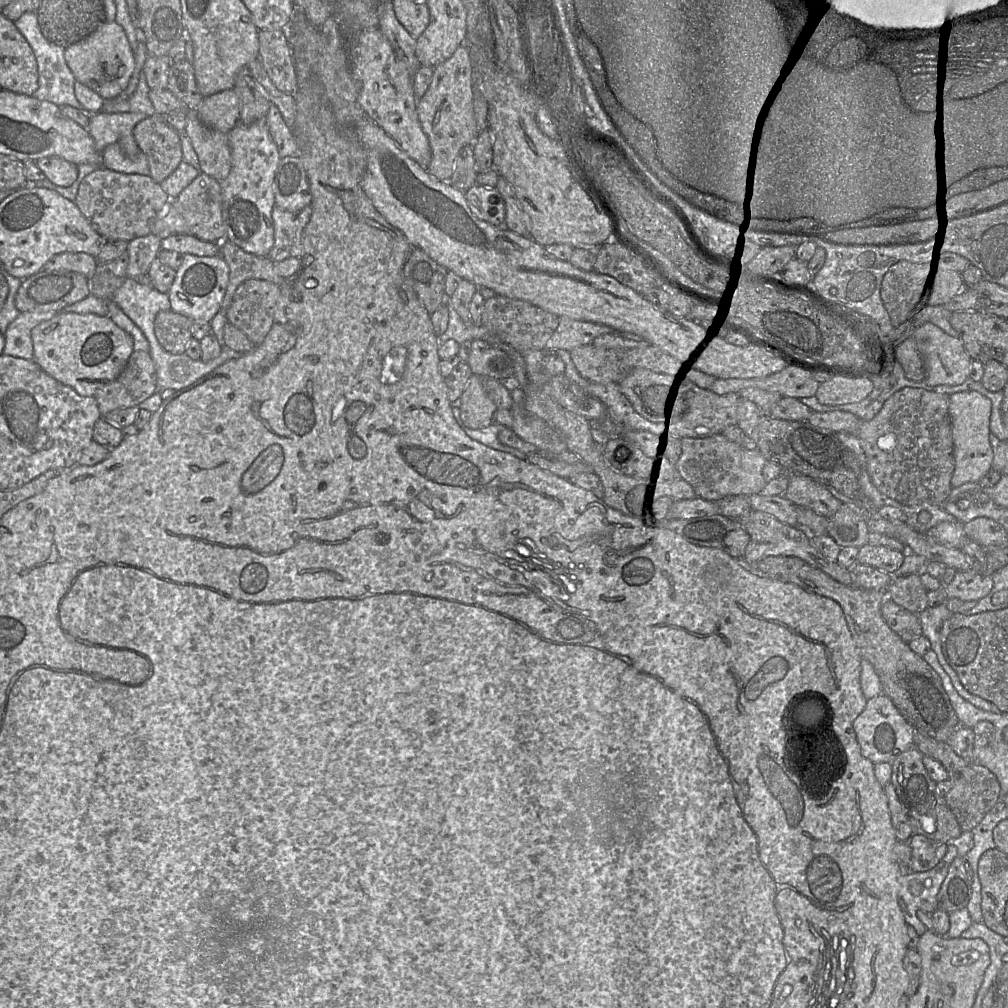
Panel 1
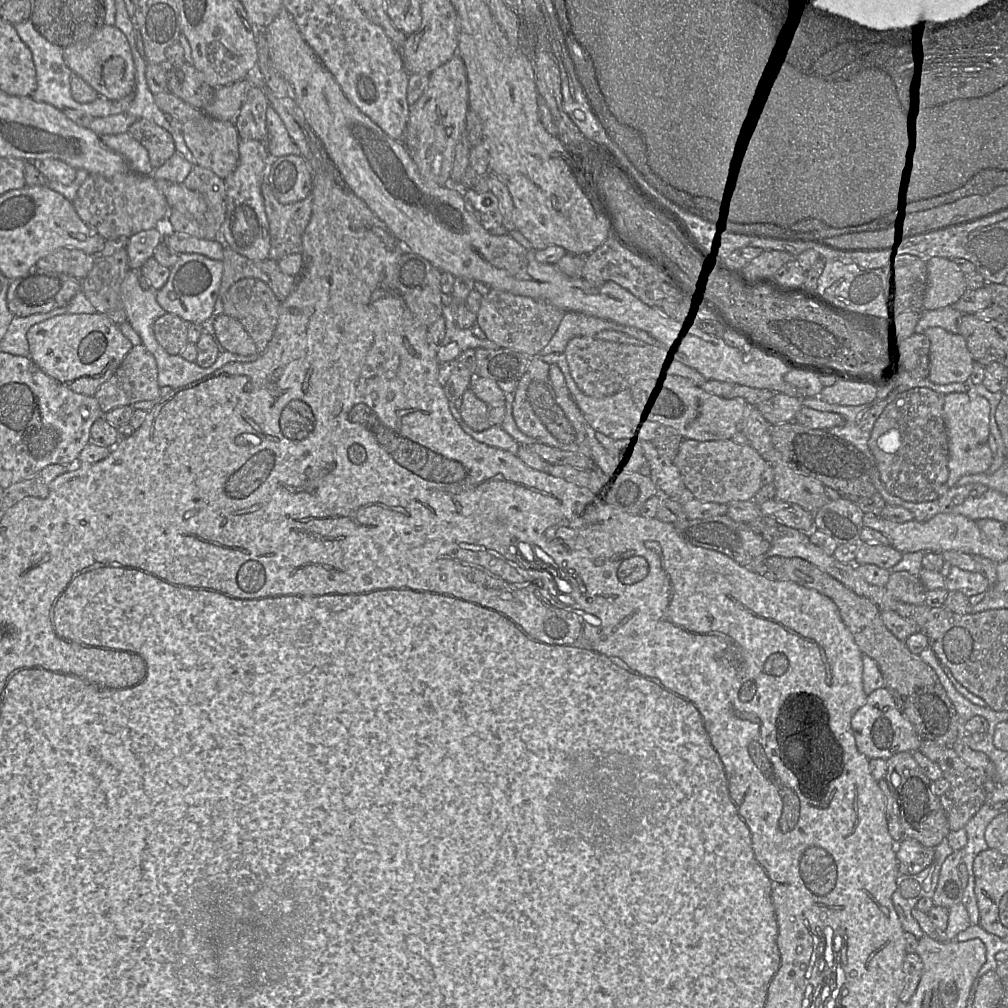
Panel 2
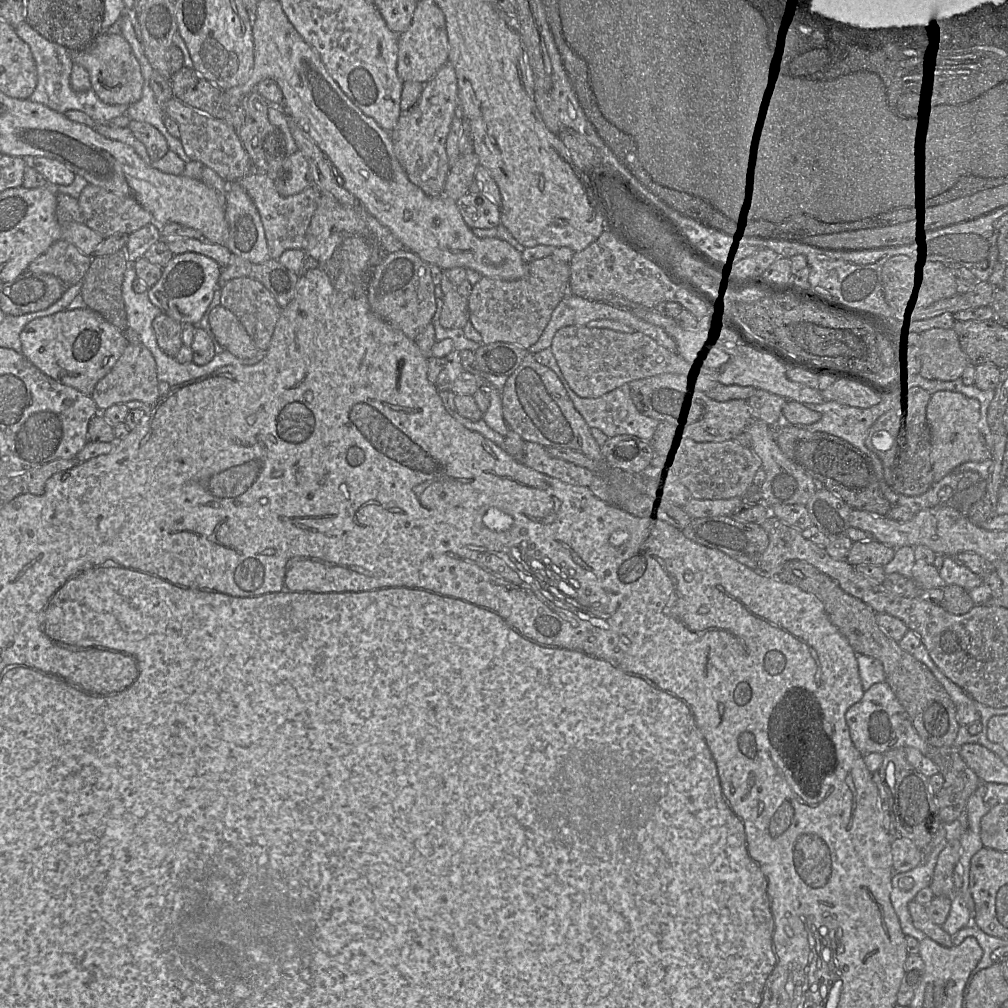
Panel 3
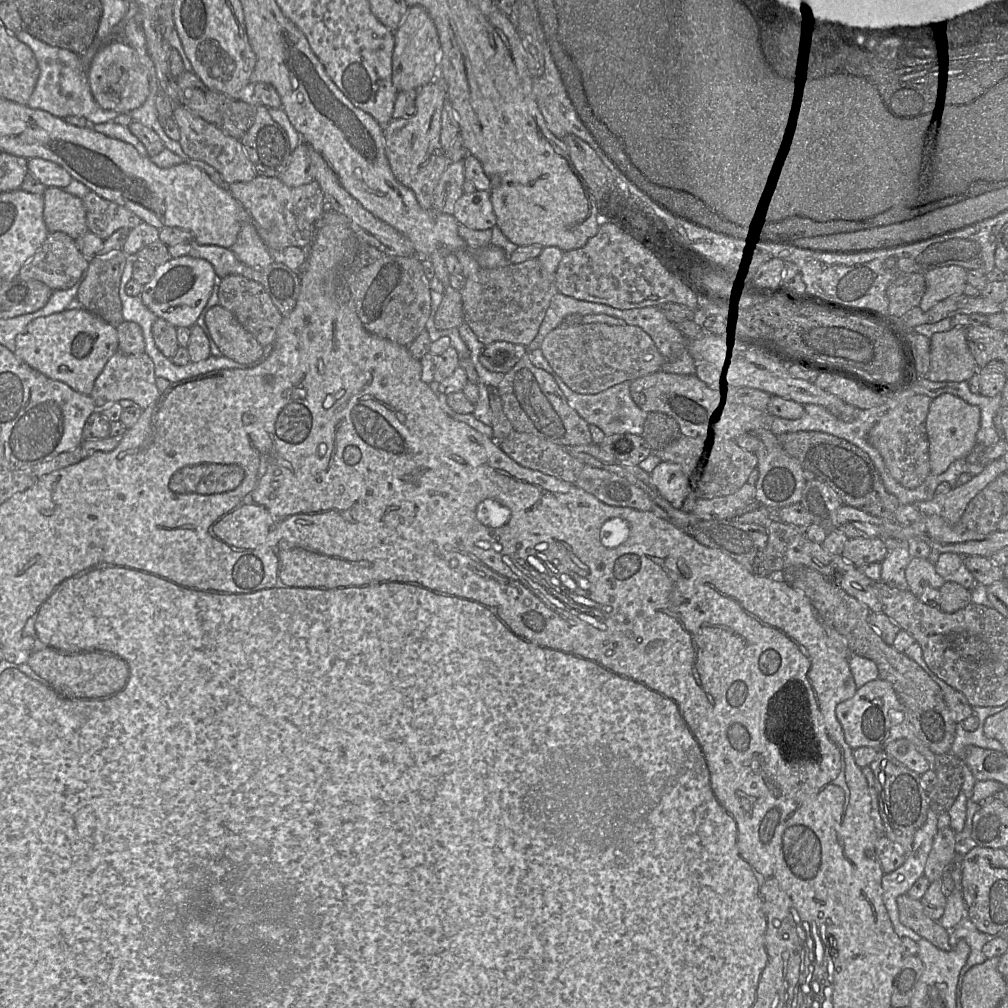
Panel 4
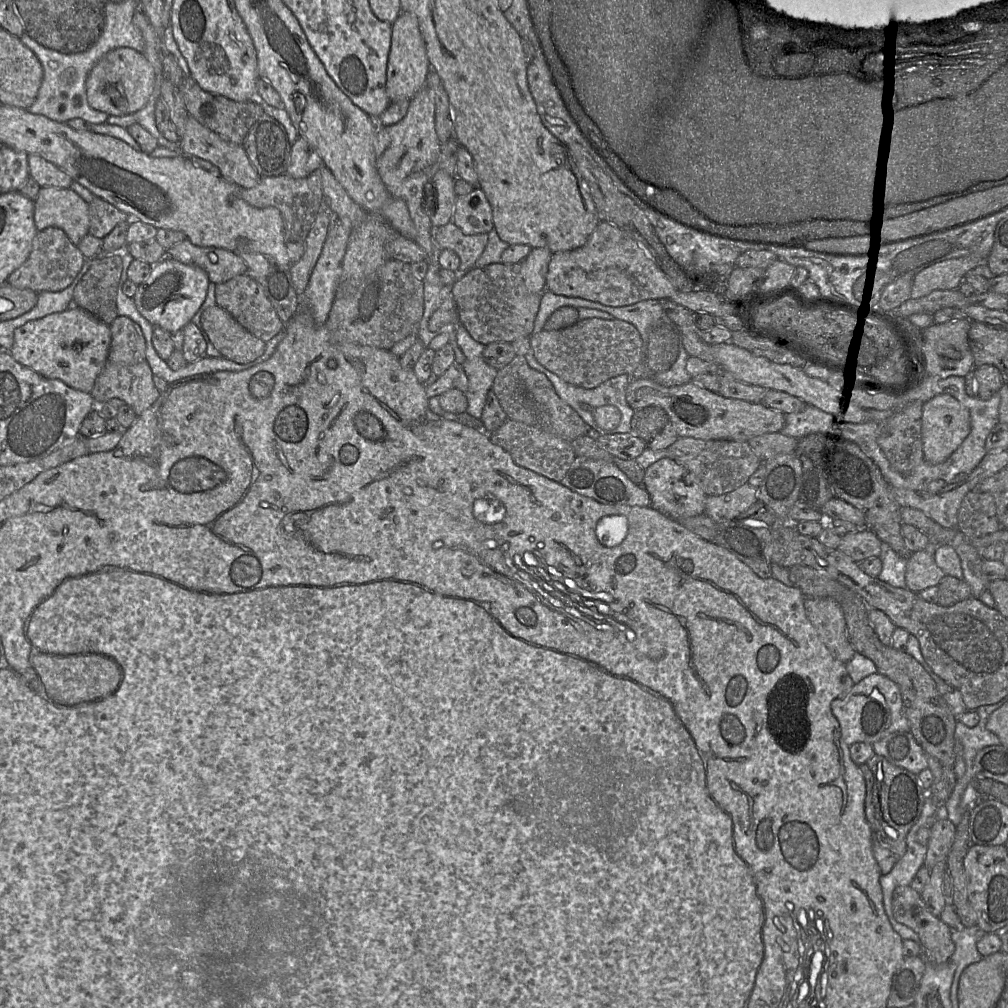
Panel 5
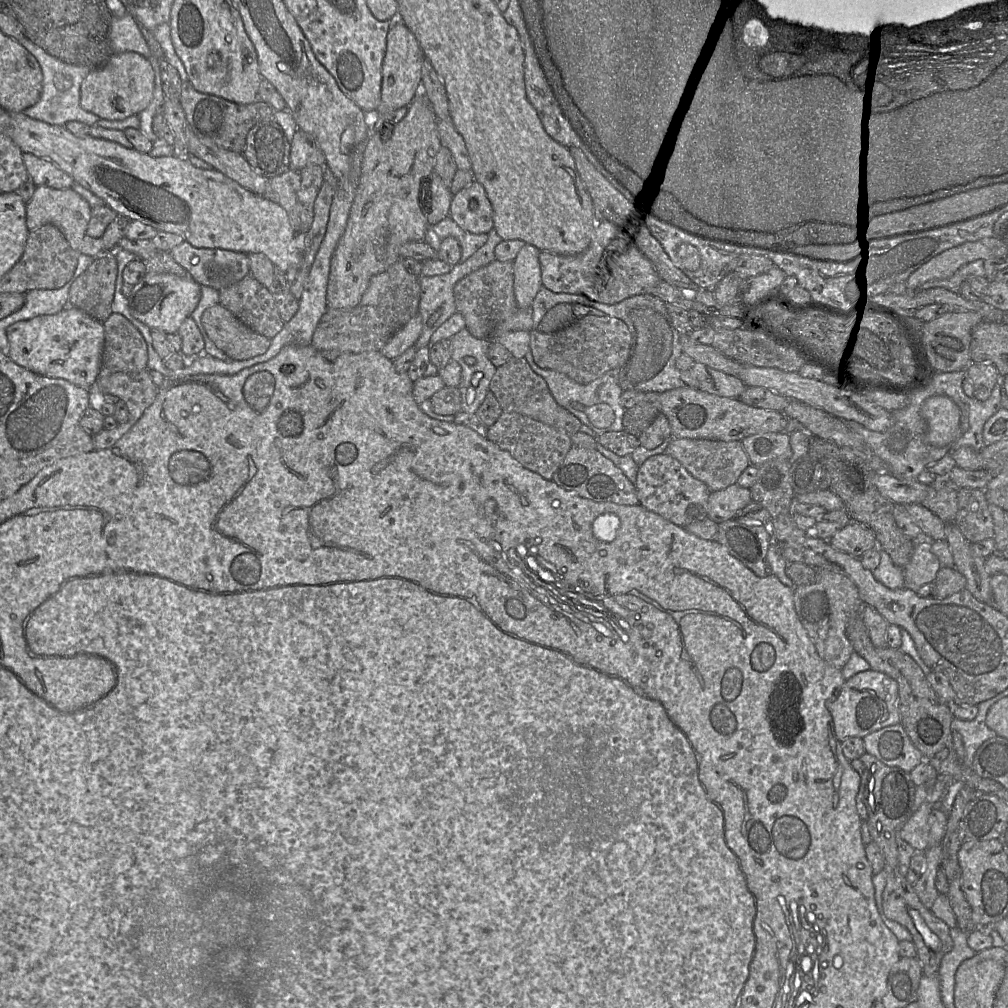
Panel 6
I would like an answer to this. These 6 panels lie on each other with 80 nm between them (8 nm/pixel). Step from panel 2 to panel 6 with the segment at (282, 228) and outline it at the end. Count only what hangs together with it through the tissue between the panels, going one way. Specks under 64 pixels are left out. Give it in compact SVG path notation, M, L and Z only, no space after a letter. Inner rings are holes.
M311 165L299 170L289 169L286 172L269 178L263 197L279 204L288 214L290 223L296 233L307 233L314 217L314 202L321 188L324 166Z

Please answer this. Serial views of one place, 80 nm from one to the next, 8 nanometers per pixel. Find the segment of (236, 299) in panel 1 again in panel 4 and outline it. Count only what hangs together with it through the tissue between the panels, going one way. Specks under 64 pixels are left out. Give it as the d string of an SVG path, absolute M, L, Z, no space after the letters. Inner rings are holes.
M230 274L220 280L218 302L218 305L229 310L243 328L251 333L263 347L274 342L283 316L260 283L241 275Z

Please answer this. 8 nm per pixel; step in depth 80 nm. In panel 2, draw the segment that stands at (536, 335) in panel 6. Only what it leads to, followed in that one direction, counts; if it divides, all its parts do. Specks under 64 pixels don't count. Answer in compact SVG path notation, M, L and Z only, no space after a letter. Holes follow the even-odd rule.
M573 337L567 342L564 354L576 385L585 395L593 398L603 398L629 389L637 381L653 375L686 376L698 386L707 381L697 370L664 347L643 341L639 341L638 344L625 344L593 337Z

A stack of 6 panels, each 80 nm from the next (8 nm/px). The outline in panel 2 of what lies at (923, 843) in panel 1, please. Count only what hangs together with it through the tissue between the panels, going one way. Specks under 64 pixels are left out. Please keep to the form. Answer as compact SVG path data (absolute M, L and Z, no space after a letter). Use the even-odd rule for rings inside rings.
M904 838L896 846L896 857L900 874L917 874L930 866L935 848L922 845L916 839Z

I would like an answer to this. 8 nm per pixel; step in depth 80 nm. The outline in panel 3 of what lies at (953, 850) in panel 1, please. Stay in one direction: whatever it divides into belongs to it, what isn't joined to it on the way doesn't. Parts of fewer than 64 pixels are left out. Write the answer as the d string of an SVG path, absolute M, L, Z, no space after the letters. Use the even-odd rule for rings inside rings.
M942 825L931 842L921 849L923 852L921 863L910 871L895 873L892 877L890 899L901 929L905 935L912 936L919 942L927 936L913 925L908 904L915 900L921 889L930 886L938 856L946 843L946 833Z

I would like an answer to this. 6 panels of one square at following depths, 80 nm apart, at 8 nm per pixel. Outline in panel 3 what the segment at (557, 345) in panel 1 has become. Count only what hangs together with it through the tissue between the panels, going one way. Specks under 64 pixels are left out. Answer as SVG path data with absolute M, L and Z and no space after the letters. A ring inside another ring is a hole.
M566 295L556 306L554 309L550 321L544 329L542 335L538 339L538 341L529 347L528 351L531 354L537 353L541 350L548 349L551 346L552 340L556 332L566 326L586 326L591 321L599 320L599 319L609 319L618 321L622 324L625 324L631 327L633 330L641 332L652 339L654 339L660 346L663 346L668 351L672 353L677 353L677 345L675 340L669 336L661 327L650 324L639 317L637 317L633 310L630 309L621 309L614 307L607 303L595 302L586 300L581 297L577 297L574 295Z

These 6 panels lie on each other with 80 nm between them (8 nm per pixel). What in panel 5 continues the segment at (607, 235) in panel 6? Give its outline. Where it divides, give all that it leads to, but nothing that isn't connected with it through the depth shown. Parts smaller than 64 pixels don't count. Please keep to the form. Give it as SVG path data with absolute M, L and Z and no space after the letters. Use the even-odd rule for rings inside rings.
M601 220L583 247L551 255L546 289L557 295L582 298L611 307L651 299L667 300L678 291L636 240L617 226Z

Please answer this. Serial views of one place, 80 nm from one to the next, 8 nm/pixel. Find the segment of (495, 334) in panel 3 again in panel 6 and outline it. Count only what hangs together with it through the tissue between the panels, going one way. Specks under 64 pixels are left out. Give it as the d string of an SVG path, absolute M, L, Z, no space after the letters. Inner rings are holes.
M494 260L490 264L470 273L454 286L454 303L466 323L466 329L477 339L490 339L494 332L528 331L534 329L531 308L518 308L514 295L514 275L512 262Z

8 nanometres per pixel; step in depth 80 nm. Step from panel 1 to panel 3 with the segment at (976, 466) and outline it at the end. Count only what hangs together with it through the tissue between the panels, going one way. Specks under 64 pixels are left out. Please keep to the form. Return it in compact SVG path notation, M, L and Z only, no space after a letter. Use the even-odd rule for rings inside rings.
M938 391L932 394L928 405L928 423L931 436L931 467L934 481L941 480L965 462L984 462L992 459L979 430L980 403L959 392Z

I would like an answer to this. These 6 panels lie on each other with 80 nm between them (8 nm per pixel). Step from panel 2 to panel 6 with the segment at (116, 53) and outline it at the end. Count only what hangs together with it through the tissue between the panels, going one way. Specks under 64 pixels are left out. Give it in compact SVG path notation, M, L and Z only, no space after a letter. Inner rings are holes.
M137 52L112 54L99 68L93 69L80 87L81 107L100 119L123 120L139 115L150 104L154 94L155 73L149 59Z

